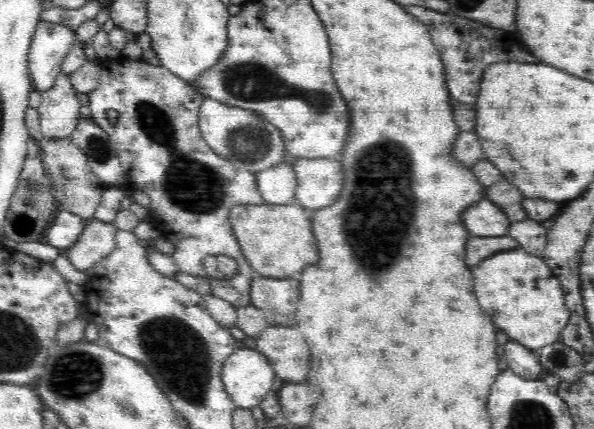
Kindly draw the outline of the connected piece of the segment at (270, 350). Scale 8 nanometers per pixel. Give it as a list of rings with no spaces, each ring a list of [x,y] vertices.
[[[270,325],[256,340],[257,350],[267,357],[279,378],[291,383],[307,383],[310,351],[299,330]]]

